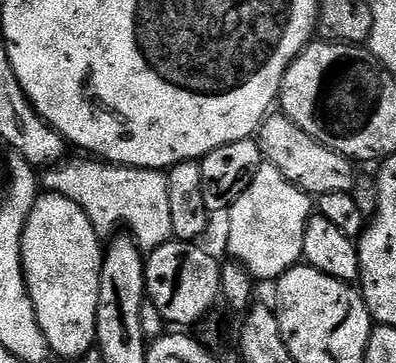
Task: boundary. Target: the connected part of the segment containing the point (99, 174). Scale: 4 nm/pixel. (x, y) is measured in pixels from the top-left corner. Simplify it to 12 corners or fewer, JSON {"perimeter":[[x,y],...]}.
{"perimeter":[[70,157],[44,171],[99,235],[173,238],[162,171]]}

